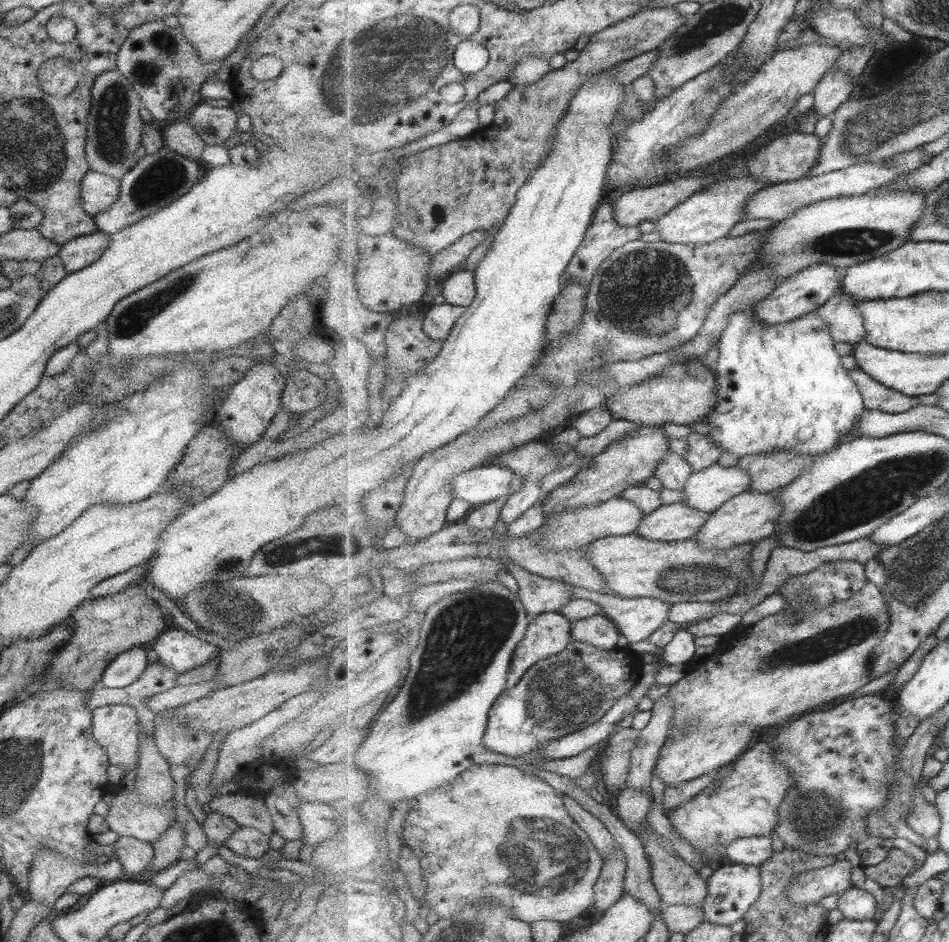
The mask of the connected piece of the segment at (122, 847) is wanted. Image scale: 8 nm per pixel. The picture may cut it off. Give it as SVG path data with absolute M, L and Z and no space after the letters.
M120 836L114 844L114 851L118 861L124 868L124 874L136 877L152 863L154 850L152 843L137 840L132 836Z

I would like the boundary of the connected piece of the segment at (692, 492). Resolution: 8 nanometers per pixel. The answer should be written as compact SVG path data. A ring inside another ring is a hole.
M716 463L704 471L696 471L693 474L684 491L684 502L692 504L692 508L715 513L728 501L750 491L752 482L751 474L743 468L726 468Z

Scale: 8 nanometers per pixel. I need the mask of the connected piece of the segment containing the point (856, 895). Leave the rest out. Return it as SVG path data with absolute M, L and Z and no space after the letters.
M853 887L842 893L838 907L844 912L846 919L850 920L875 920L878 912L878 900L868 890Z

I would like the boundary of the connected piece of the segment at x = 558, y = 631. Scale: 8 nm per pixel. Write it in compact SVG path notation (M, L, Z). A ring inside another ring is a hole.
M560 611L546 612L534 619L527 638L516 649L508 689L518 686L540 660L559 655L571 646L574 622Z

